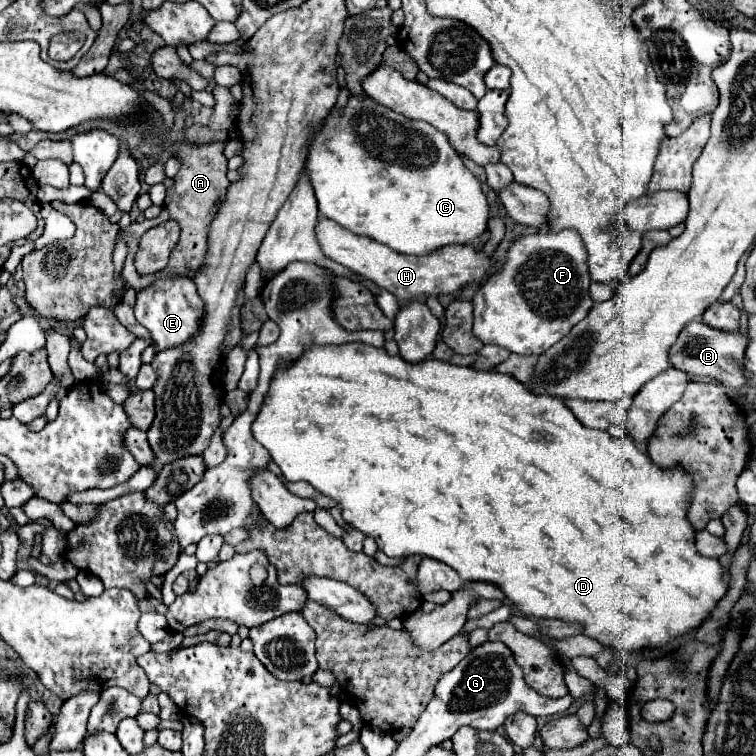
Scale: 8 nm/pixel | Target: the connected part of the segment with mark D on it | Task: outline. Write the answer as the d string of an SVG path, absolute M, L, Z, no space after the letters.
M345 343L341 347L309 347L293 367L281 367L265 403L253 423L255 439L271 453L287 481L307 481L323 495L341 503L343 519L373 537L389 557L421 555L437 559L459 573L463 581L483 581L499 587L505 597L527 617L559 619L577 623L579 633L611 647L617 653L637 653L657 649L671 639L701 627L713 613L719 599L727 593L723 579L725 567L719 559L709 559L695 549L695 529L687 519L691 491L695 487L689 473L681 467L659 467L629 437L611 437L607 431L589 429L557 397L535 397L511 375L493 371L471 371L471 367L449 365L437 359L405 363L399 355L389 357L385 349L365 343Z

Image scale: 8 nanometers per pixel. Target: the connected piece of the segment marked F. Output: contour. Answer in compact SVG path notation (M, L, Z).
M577 231L525 235L511 245L501 271L477 289L473 333L483 343L499 345L509 353L541 355L587 317L593 307L589 283L587 255Z

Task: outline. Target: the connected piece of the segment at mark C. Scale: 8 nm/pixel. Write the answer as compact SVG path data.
M349 97L343 111L331 111L323 129L313 137L307 171L319 201L319 213L357 235L367 235L399 253L429 255L447 245L469 243L487 231L489 203L479 179L463 165L459 153L439 131L379 107L371 99Z

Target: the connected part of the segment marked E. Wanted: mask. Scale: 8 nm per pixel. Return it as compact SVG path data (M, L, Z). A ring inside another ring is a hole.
M159 279L153 287L137 293L135 317L151 333L157 351L179 347L201 329L205 305L197 295L197 287L189 279Z

